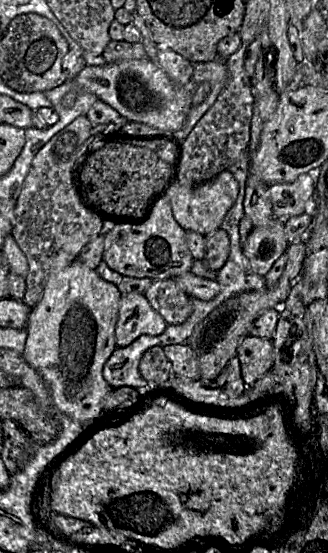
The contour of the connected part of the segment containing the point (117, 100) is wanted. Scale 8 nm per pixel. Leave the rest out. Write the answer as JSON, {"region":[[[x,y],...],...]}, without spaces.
{"region":[[[148,57],[103,65],[86,65],[74,78],[74,90],[62,98],[62,105],[70,108],[76,97],[92,93],[115,109],[130,122],[139,122],[162,131],[178,131],[192,107],[195,84],[191,79],[185,86],[177,86],[168,75]]]}

